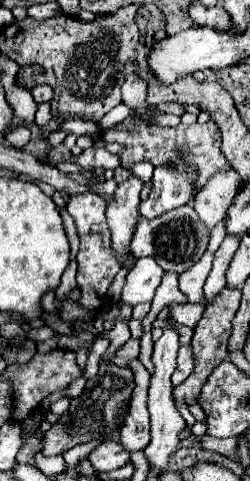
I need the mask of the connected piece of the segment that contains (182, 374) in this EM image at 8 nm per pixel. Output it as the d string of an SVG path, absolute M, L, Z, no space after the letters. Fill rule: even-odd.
M182 346L180 352L178 352L178 366L176 366L174 374L172 374L172 384L174 386L182 384L190 376L190 372L194 368L192 364L194 364L194 360L192 360L192 348L190 346Z

